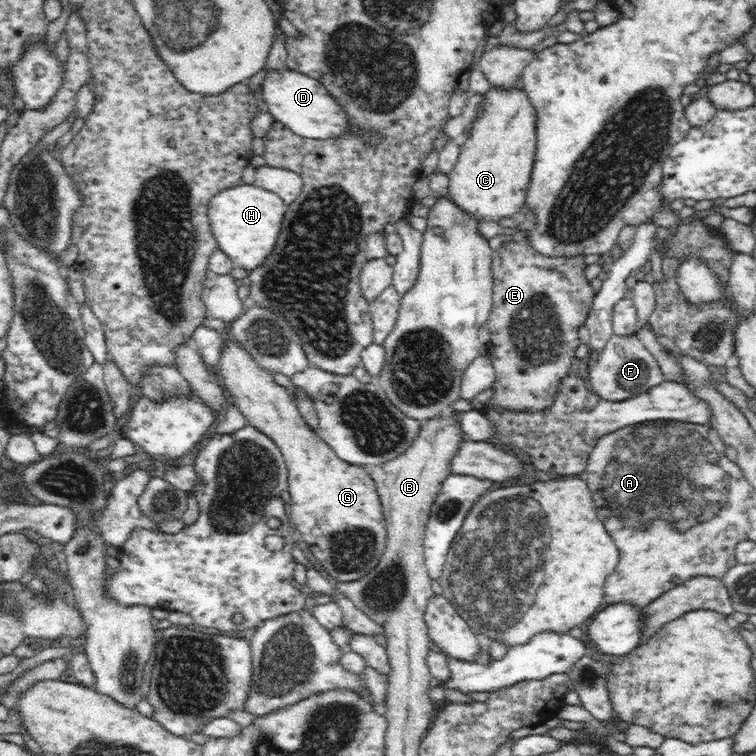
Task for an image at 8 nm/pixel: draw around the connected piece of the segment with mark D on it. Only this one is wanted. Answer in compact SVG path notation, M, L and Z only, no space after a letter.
M280 68L266 74L262 84L261 99L276 121L289 128L296 136L316 140L340 137L350 124L342 106L329 94L329 90L314 77L301 71Z

